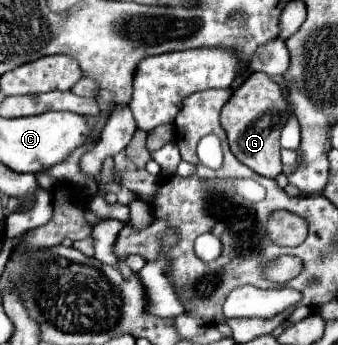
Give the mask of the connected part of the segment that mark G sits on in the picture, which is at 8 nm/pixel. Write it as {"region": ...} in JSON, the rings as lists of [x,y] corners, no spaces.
{"region":[[[263,72],[251,74],[231,96],[231,100],[221,110],[221,126],[227,132],[229,148],[239,162],[249,166],[253,172],[275,178],[281,172],[279,160],[279,134],[291,116],[289,104],[279,88],[279,84],[271,82],[271,78]]]}

